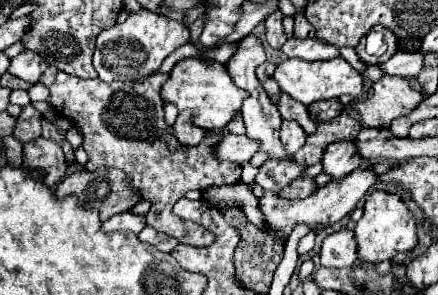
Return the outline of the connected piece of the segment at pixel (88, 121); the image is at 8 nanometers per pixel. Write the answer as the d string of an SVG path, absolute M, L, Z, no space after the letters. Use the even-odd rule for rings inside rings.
M49 67L41 75L41 83L47 85L47 89L51 91L49 103L59 111L59 115L65 113L65 117L69 117L75 123L75 127L83 133L83 149L89 155L89 161L85 167L87 169L99 169L99 167L121 169L129 177L129 185L135 189L135 193L141 199L149 201L153 207L147 213L149 227L169 235L169 237L175 237L179 243L193 245L193 247L205 247L205 245L213 243L213 233L209 233L207 229L203 229L197 223L185 223L181 217L173 215L171 209L173 209L175 201L191 189L203 191L209 185L223 185L223 183L239 181L241 165L233 165L229 161L217 161L211 155L211 145L217 143L219 139L209 141L209 137L205 137L201 141L201 145L197 145L197 147L183 147L183 145L179 145L179 141L175 141L171 127L163 119L163 101L159 95L159 89L165 83L165 77L169 77L169 75L153 73L153 75L145 77L145 81L137 81L137 83L115 81L113 85L109 85L109 83L103 83L99 77L97 79L79 79L69 73L61 73L55 67Z

